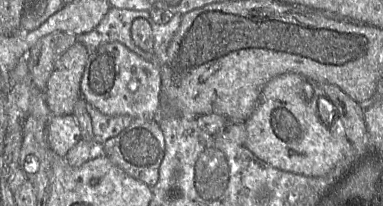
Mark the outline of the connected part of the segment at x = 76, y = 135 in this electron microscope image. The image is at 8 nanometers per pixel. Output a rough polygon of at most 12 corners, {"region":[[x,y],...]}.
{"region":[[73,114],[51,115],[46,140],[65,157],[81,140]]}

